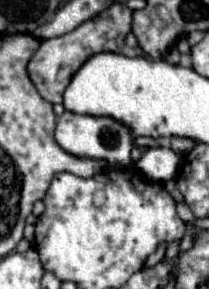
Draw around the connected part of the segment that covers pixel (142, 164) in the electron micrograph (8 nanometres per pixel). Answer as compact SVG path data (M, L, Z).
M151 147L143 153L143 157L137 161L137 167L155 183L165 183L169 179L175 179L179 171L181 157L169 149L169 147Z

